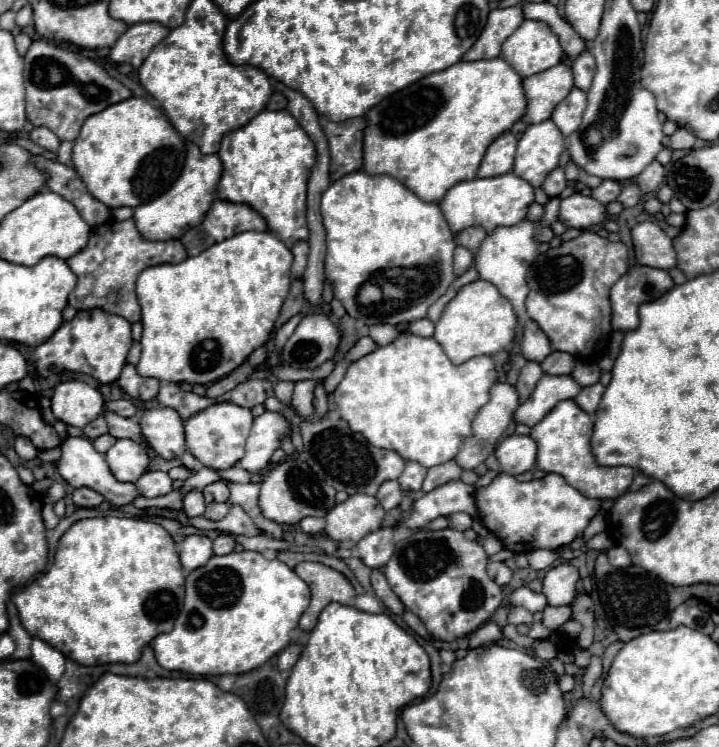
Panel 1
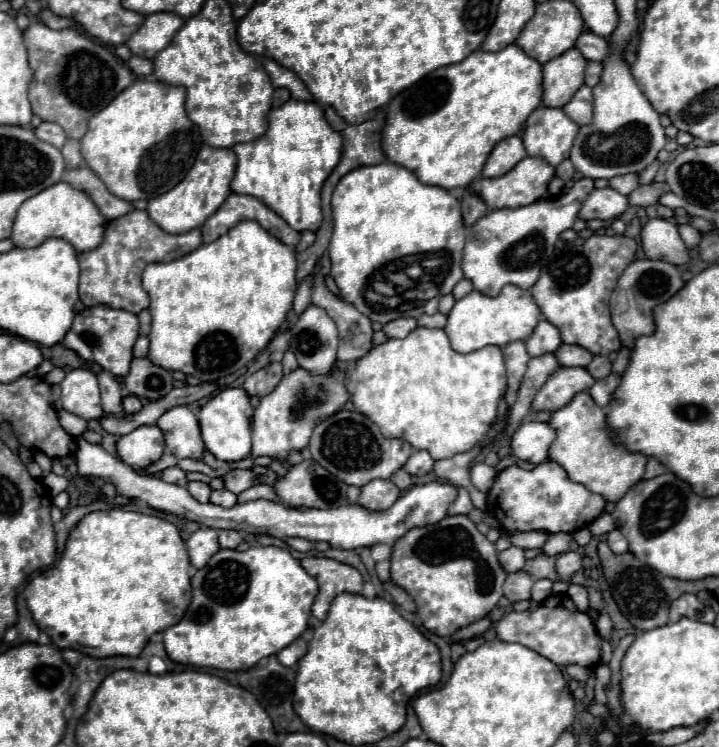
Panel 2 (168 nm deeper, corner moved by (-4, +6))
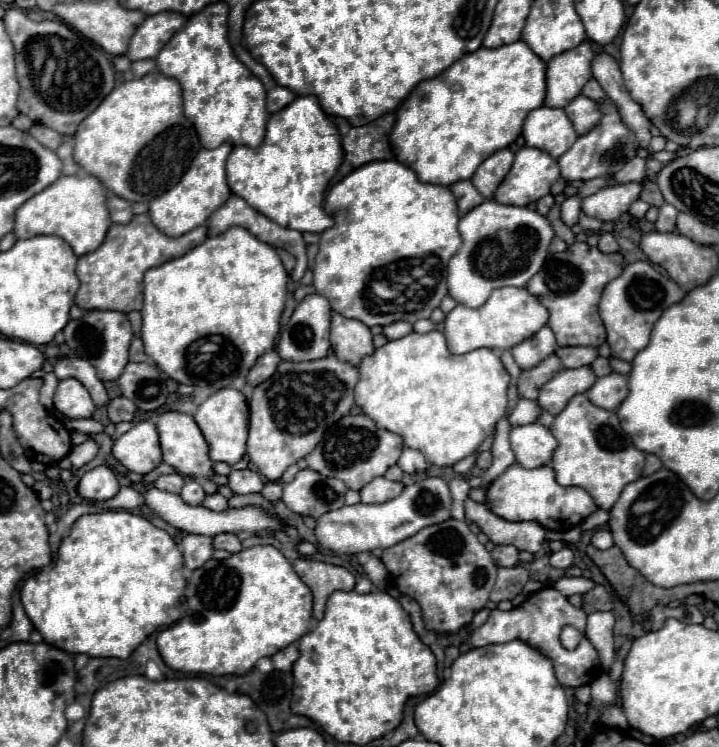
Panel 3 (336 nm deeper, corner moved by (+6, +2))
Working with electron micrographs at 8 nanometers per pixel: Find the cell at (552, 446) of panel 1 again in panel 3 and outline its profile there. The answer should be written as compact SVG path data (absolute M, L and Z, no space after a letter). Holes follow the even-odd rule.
M576 394L568 402L566 410L554 418L550 430L558 440L558 448L552 458L558 484L584 488L598 508L610 510L624 486L642 476L644 452L638 450L622 430L616 412L594 406L586 394Z

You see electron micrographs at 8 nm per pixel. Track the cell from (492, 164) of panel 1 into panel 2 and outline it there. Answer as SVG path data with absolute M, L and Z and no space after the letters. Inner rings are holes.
M520 136L504 138L494 146L492 154L488 156L482 170L482 178L496 178L500 174L506 174L512 166L516 166L516 162L520 162L520 158L526 158L526 150Z

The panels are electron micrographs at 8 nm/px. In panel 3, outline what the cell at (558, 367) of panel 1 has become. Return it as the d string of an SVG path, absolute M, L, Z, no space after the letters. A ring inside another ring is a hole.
M574 346L574 348L558 348L558 358L562 358L564 368L578 368L588 366L596 360L598 350L594 346Z

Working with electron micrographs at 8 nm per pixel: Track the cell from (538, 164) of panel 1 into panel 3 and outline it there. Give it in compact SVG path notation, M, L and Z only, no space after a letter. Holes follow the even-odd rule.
M540 106L528 114L522 136L528 146L546 150L552 158L560 158L578 138L566 112L550 106Z

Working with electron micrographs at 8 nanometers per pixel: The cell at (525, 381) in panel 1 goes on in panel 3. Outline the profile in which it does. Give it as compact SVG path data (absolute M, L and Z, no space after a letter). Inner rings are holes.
M552 354L544 362L540 362L538 366L534 366L530 370L522 370L522 374L518 378L518 394L520 394L520 398L538 398L540 388L554 374L558 374L560 368L562 368L560 358L556 354Z

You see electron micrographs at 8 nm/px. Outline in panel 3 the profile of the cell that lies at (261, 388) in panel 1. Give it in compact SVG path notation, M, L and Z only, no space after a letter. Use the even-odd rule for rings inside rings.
M276 350L266 352L266 354L264 354L262 358L258 358L258 362L252 366L252 370L250 370L250 374L248 374L246 382L248 382L248 384L252 384L252 386L262 384L266 378L270 378L270 376L274 374L274 370L276 370L278 362L280 362L280 356L278 356L278 352L276 352Z

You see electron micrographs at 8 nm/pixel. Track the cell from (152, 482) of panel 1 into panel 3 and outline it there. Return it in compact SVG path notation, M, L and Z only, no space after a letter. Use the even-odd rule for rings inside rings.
M168 474L168 476L160 476L154 484L156 488L164 490L164 492L172 492L172 494L178 494L184 486L184 478L180 474Z

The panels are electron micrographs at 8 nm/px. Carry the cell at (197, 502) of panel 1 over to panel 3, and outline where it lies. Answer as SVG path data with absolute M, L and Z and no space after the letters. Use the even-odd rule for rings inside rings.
M186 480L184 488L182 488L182 492L180 492L180 498L182 498L186 504L190 504L190 506L200 506L202 500L204 500L204 496L206 496L206 492L204 492L204 488L200 486L200 482L196 482L196 480Z

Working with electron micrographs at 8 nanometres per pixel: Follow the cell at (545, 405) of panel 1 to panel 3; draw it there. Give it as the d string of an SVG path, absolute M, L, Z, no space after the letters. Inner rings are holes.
M590 366L574 368L574 370L560 370L546 386L542 386L538 402L540 406L550 412L552 416L560 414L568 400L576 394L586 392L596 382L596 376Z

